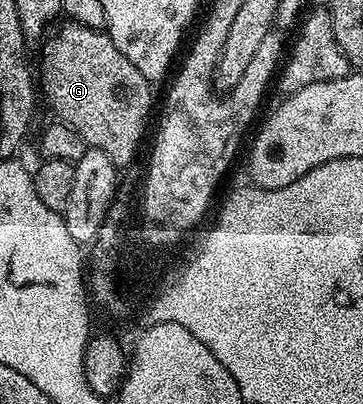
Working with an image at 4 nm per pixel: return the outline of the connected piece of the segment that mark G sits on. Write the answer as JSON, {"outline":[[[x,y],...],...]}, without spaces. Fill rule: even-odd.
{"outline":[[[72,20],[66,21],[53,36],[44,41],[39,66],[39,90],[44,103],[51,106],[60,121],[75,127],[88,147],[105,151],[119,168],[129,165],[145,134],[147,120],[153,104],[150,81],[139,72],[127,56],[119,50],[106,31],[91,29]]]}

